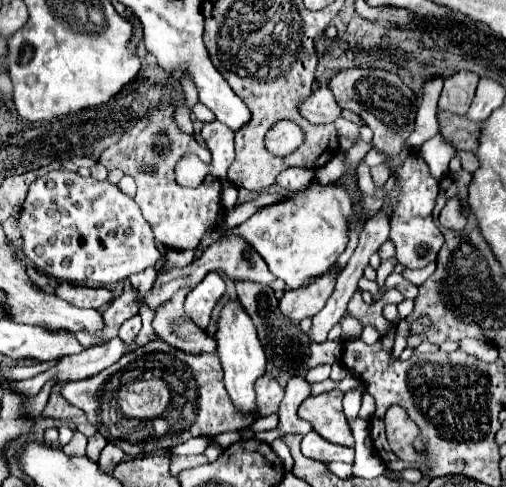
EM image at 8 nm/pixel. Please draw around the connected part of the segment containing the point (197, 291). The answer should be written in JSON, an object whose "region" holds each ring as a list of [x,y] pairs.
{"region":[[[208,272],[206,278],[186,296],[184,306],[188,318],[192,318],[200,328],[206,328],[210,322],[210,314],[216,302],[222,298],[226,290],[224,280],[218,272]]]}

